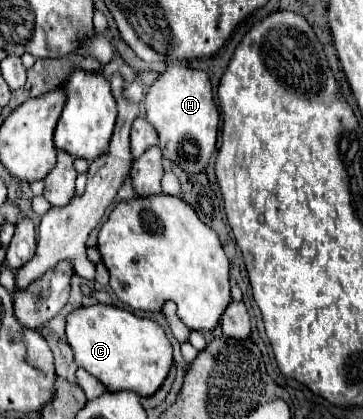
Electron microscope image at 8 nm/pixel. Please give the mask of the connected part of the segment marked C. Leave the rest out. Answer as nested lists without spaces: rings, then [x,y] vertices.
[[[108,304],[78,308],[68,316],[66,336],[74,350],[76,364],[86,368],[110,390],[130,390],[138,396],[152,396],[172,368],[172,346],[162,326],[124,308]]]

